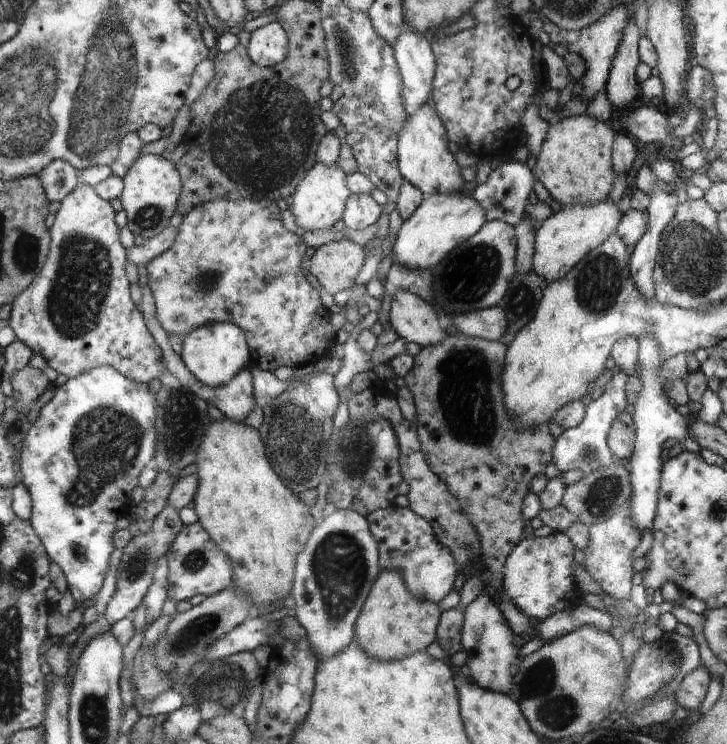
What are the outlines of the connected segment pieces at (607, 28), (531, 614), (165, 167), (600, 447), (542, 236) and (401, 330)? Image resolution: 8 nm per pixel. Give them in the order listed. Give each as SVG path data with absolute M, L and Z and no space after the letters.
M620 3L607 14L604 14L597 22L586 26L580 31L558 27L555 23L549 22L544 16L539 17L544 23L544 26L542 26L543 32L546 32L550 37L551 45L565 45L568 51L578 54L582 59L586 60L587 73L574 88L574 96L582 100L588 100L588 98L594 97L600 90L605 89L608 74L611 73L612 62L615 59L619 43L623 39L623 29L627 26L628 18L631 17L631 6Z
M552 533L546 538L530 534L516 546L507 561L506 576L503 578L503 592L506 600L534 623L545 620L559 609L564 609L570 600L572 580L572 540L563 533Z
M147 152L132 166L125 177L125 190L121 201L126 211L128 227L146 240L152 239L168 227L170 218L176 211L176 200L182 193L182 180L175 166L161 155Z
M614 371L614 376L607 384L604 394L598 400L592 400L588 406L585 406L584 419L576 427L564 429L562 434L555 439L553 462L562 473L577 468L590 473L596 468L612 464L613 454L607 446L607 436L611 432L616 417L620 412L624 412L626 382L628 382L628 373Z
M610 198L598 203L574 204L562 207L546 220L537 223L532 264L535 274L546 282L559 280L583 261L593 249L603 245L617 232L623 219L617 204Z
M397 291L390 308L390 327L407 343L439 345L448 336L440 327L438 311L410 291Z

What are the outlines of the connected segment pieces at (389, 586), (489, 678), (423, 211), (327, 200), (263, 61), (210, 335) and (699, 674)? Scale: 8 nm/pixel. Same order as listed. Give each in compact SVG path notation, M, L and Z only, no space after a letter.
M382 571L369 591L356 620L356 638L386 661L400 661L416 652L426 651L436 639L436 626L440 622L440 608L431 601L415 598L407 590L399 571Z
M486 592L481 593L468 607L463 609L466 618L464 618L462 629L462 650L468 655L466 665L470 668L473 680L484 689L509 695L520 662L518 655L520 648L513 644L513 632L507 620L499 606Z
M462 193L424 197L421 206L402 224L395 238L392 263L410 271L434 269L464 240L483 229L485 213L473 197Z
M317 162L316 167L308 172L307 177L299 183L296 194L289 201L296 225L305 231L316 232L324 228L334 227L338 220L342 220L344 204L350 200L351 192L348 191L346 175L337 165L326 167Z
M273 21L250 34L247 56L260 67L279 65L290 52L290 40L282 24Z
M211 323L199 329L193 329L184 339L182 360L188 371L202 385L207 387L225 386L234 379L234 376L248 364L247 338L245 332L234 323Z
M702 665L694 672L684 676L675 692L679 707L684 709L698 708L708 692L708 682L710 682L710 674Z

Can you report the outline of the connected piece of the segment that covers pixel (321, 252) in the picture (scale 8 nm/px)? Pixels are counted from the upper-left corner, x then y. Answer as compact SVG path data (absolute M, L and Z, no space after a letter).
M354 240L328 242L316 249L314 256L307 261L307 272L318 288L324 288L334 297L354 284L362 260L364 252Z

